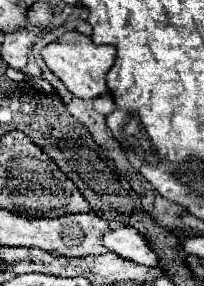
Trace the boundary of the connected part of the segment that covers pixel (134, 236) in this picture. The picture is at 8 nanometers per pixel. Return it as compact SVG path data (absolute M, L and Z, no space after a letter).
M118 225L118 227L110 229L102 237L102 241L112 253L116 253L124 259L130 259L134 263L140 263L146 267L156 267L160 263L158 255L154 253L154 249L148 243L148 239L134 227Z

